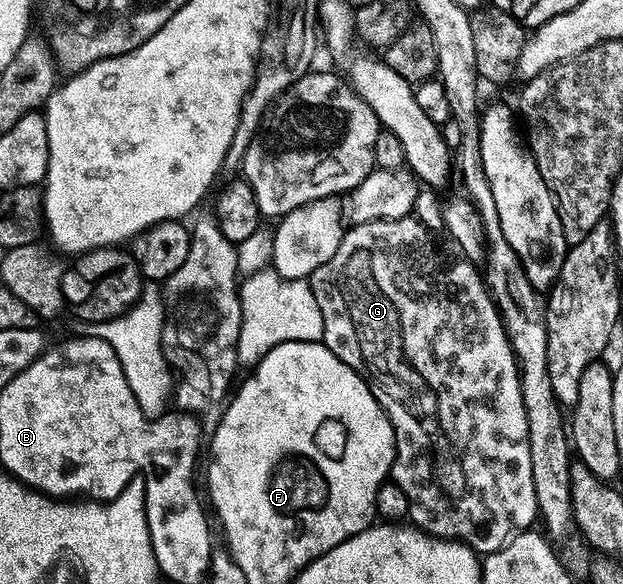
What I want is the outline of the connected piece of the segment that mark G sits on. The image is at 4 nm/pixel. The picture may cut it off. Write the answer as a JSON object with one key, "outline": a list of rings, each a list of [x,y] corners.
{"outline":[[[411,215],[403,216],[397,220],[370,220],[365,224],[353,224],[345,231],[344,237],[340,240],[338,250],[334,250],[334,256],[328,262],[322,262],[318,270],[314,270],[308,277],[307,282],[314,290],[314,298],[318,301],[318,310],[322,310],[322,326],[324,327],[324,339],[322,341],[325,348],[329,348],[334,356],[339,358],[342,364],[353,368],[357,374],[366,381],[367,388],[372,392],[373,398],[380,404],[381,409],[387,414],[390,427],[396,431],[396,456],[390,461],[390,476],[402,490],[406,490],[408,499],[408,516],[411,523],[419,528],[421,532],[427,532],[430,536],[441,536],[444,540],[459,540],[461,544],[468,545],[477,554],[487,554],[498,550],[507,540],[511,540],[518,532],[531,529],[532,523],[537,523],[538,509],[536,506],[536,491],[534,490],[534,470],[530,466],[530,442],[528,441],[528,419],[526,418],[526,406],[522,398],[520,389],[520,369],[516,363],[516,356],[512,352],[512,343],[508,341],[508,333],[504,326],[504,321],[500,318],[500,311],[496,308],[496,303],[488,292],[488,285],[484,282],[481,269],[471,260],[457,258],[453,264],[447,264],[444,256],[438,249],[432,248],[432,240],[428,237],[428,232],[419,224],[412,220]]]}

